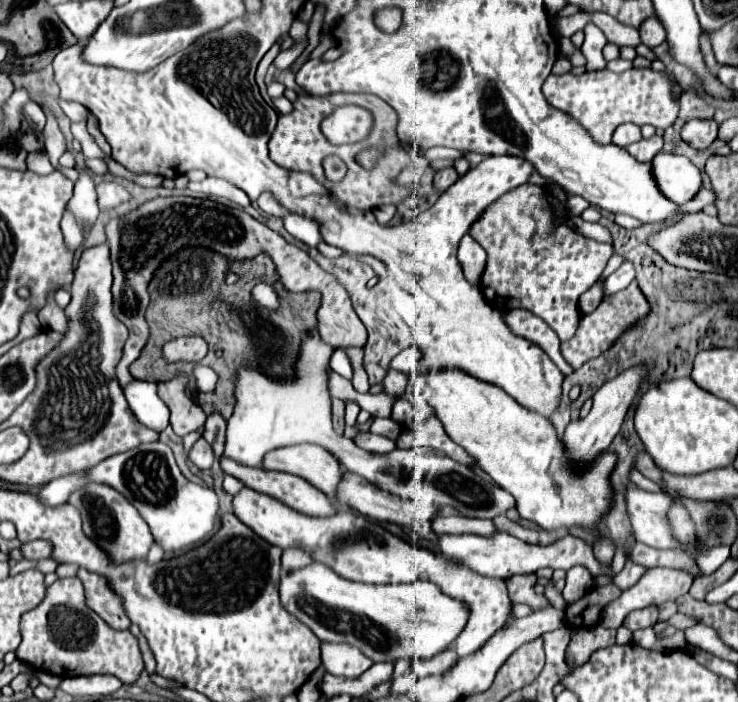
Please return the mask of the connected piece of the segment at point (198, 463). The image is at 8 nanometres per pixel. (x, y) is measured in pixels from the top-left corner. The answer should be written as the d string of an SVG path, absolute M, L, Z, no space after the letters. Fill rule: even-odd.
M203 437L191 447L191 451L189 451L189 461L191 461L195 467L199 467L199 469L209 469L211 463L215 461L213 449L211 449L211 445L209 445Z

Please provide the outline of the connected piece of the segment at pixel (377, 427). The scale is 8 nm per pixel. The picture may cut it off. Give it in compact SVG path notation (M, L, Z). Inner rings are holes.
M375 417L373 423L371 423L371 433L377 433L377 435L385 435L385 437L391 437L393 441L397 439L399 435L399 425L393 421L393 419L381 419L381 417Z

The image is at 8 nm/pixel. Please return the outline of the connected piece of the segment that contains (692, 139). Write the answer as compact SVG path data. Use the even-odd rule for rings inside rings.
M691 119L683 125L681 137L693 149L707 149L717 139L717 123L713 119L709 121Z

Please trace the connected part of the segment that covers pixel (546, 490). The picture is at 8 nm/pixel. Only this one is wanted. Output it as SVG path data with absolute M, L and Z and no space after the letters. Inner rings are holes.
M443 367L443 369L411 375L411 383L415 393L425 397L429 407L435 411L447 435L465 451L469 451L475 457L477 465L485 473L489 473L491 479L501 489L505 489L515 497L515 503L517 503L515 509L523 521L531 521L547 531L563 525L569 529L577 525L591 529L609 511L609 501L611 501L609 475L617 463L617 455L603 453L581 477L573 477L569 475L569 471L565 471L561 463L561 441L557 439L553 425L543 415L533 413L523 405L519 405L513 397L509 397L497 385L465 375L461 369L455 369L455 367Z

